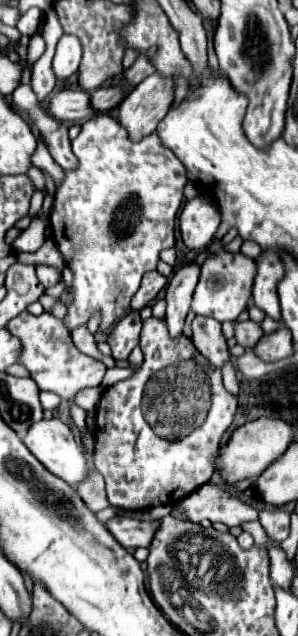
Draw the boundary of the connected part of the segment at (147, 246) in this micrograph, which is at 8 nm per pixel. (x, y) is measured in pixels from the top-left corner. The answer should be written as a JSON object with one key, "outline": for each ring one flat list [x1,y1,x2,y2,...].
{"outline":[[96,115,82,125,80,135,72,141,72,151,78,157,78,167,64,171,62,183,56,187,54,205,50,211,52,239,62,253,66,265,74,273,72,301,68,313,62,319,68,331,86,325,94,313,100,313,100,331,108,333,130,309,130,299,140,287,144,273,154,271,160,253,174,247,174,225,176,213,182,205,182,191,186,185,184,165,176,155,164,149,156,133,146,139,132,143,112,115]]}

